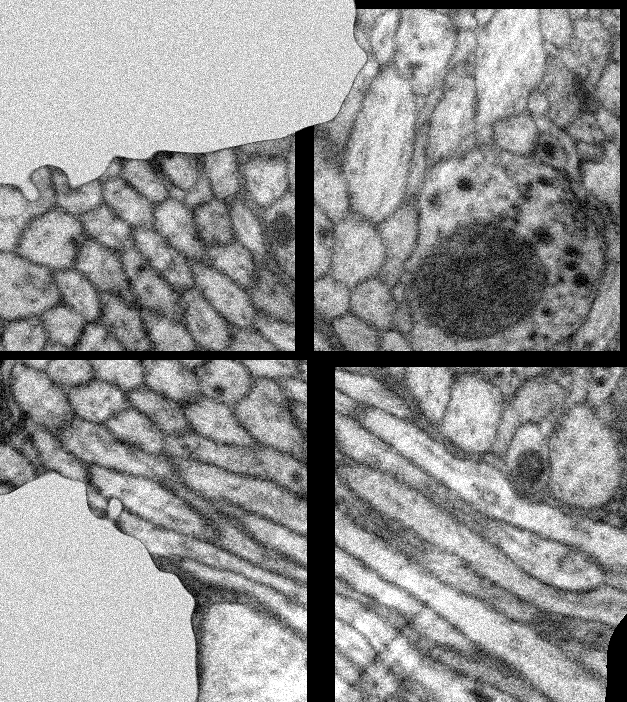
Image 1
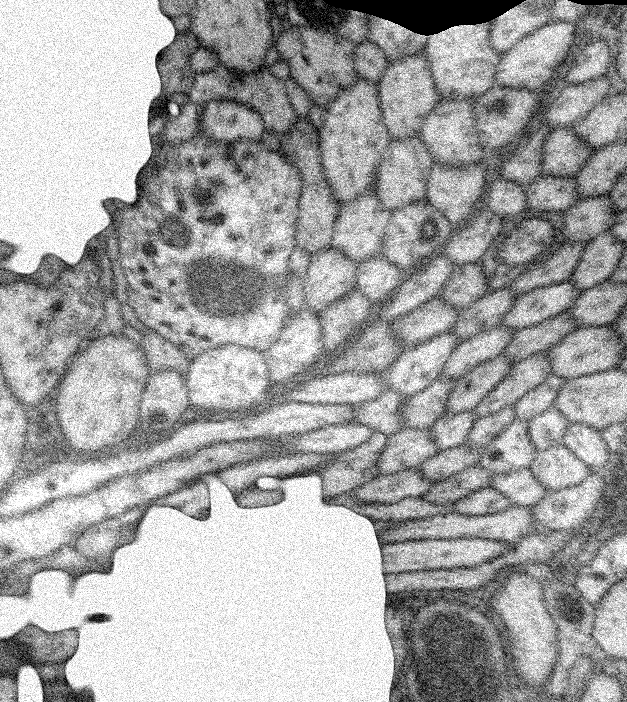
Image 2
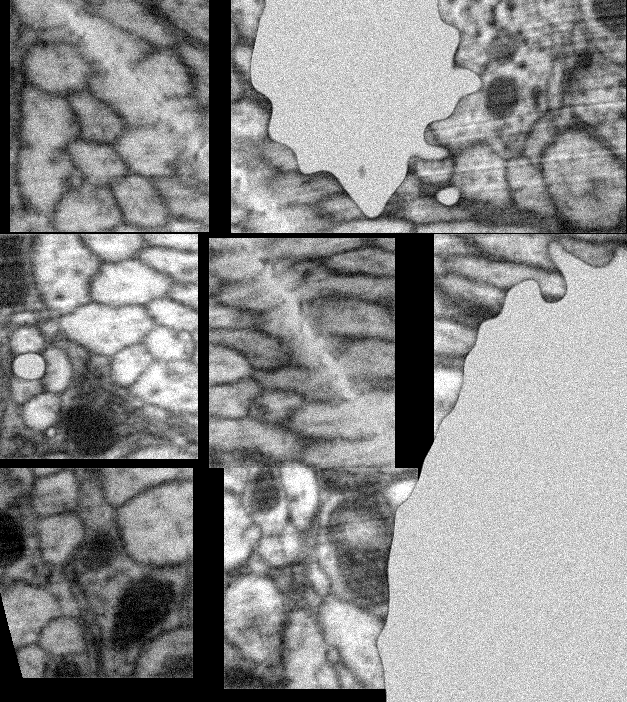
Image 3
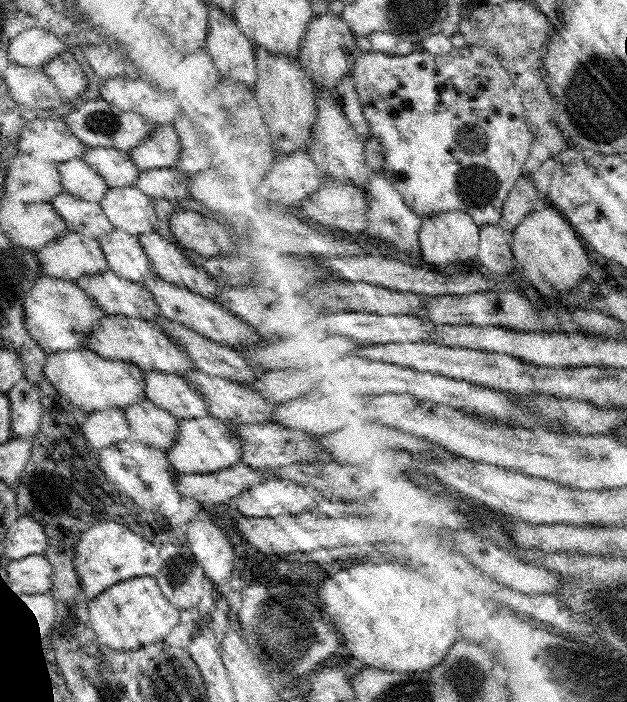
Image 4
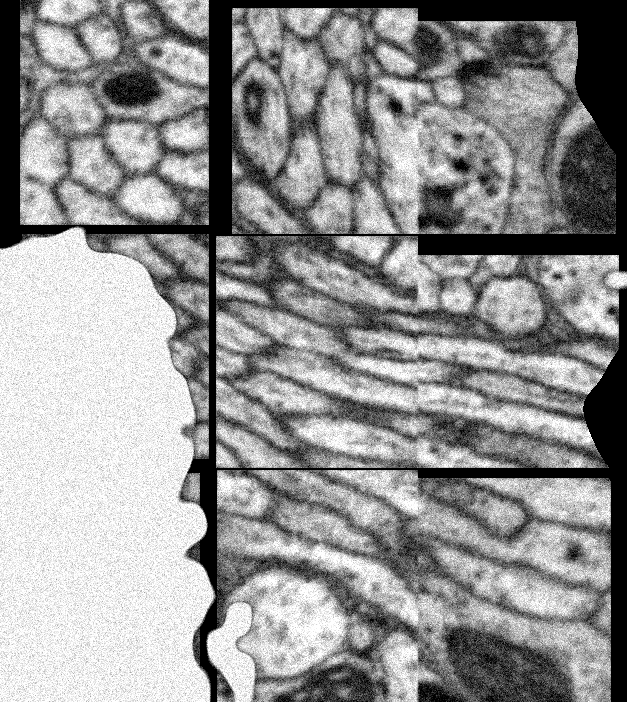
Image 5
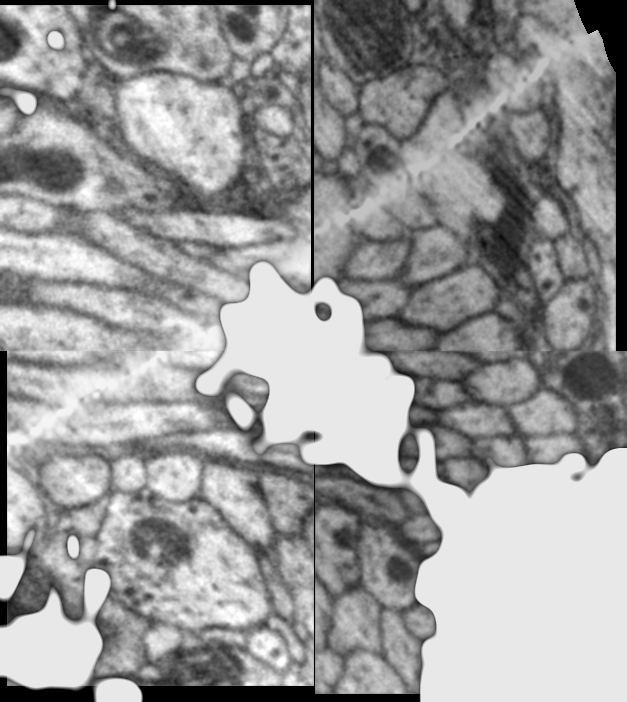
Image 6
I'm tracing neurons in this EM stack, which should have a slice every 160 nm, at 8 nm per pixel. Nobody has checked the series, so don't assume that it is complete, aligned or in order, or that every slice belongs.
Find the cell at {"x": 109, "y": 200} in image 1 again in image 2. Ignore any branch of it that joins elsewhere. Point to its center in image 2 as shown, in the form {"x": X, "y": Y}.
{"x": 529, "y": 309}

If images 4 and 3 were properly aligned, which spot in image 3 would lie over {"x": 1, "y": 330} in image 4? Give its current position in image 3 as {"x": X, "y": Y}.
{"x": 29, "y": 292}

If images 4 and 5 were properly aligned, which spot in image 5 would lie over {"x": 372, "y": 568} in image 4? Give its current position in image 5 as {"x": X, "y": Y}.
{"x": 263, "y": 597}

